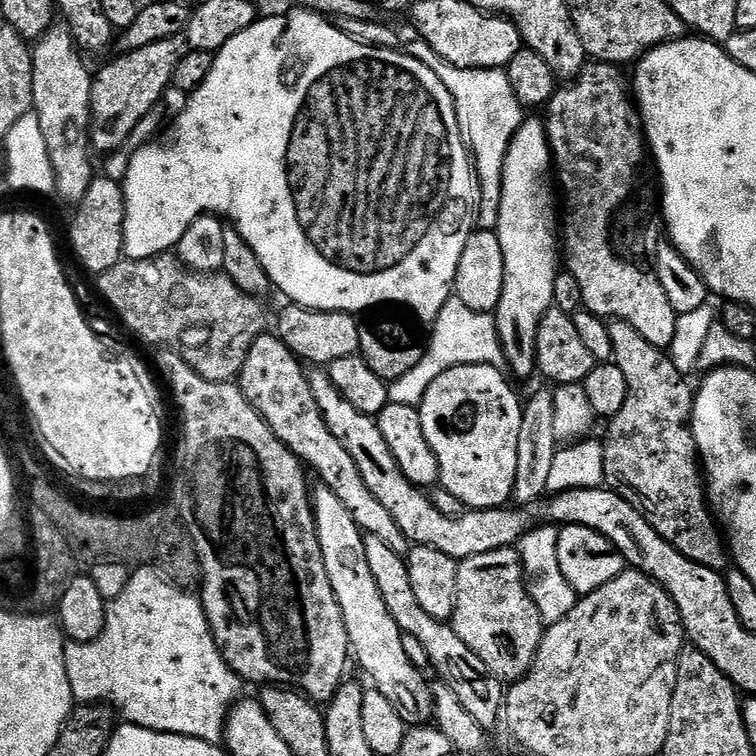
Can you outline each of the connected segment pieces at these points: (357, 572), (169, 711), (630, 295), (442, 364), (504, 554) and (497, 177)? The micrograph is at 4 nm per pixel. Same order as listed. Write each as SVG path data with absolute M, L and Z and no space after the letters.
M320 486L316 492L314 492L314 497L312 500L312 504L314 507L314 538L318 543L318 550L320 546L320 552L318 552L319 557L324 562L324 572L327 573L330 578L330 584L332 589L334 590L334 594L338 598L338 606L342 610L342 614L344 615L344 621L346 622L346 630L348 631L348 643L350 645L351 651L354 653L354 660L361 664L364 667L364 672L369 676L370 679L373 680L375 691L381 692L382 694L386 694L386 698L390 698L390 702L394 702L394 706L399 708L401 712L404 714L404 719L407 721L409 725L415 726L418 724L427 724L429 721L433 719L435 710L436 710L436 702L434 699L433 689L430 687L428 689L428 680L423 671L419 668L416 668L412 662L410 662L410 658L406 656L406 649L403 646L403 640L405 638L405 633L401 632L400 627L398 626L398 622L394 622L394 618L390 614L390 610L386 606L386 602L382 598L382 594L378 590L378 582L374 582L374 574L370 572L370 561L366 558L366 546L364 545L365 533L361 532L359 526L354 522L354 518L350 514L350 510L346 508L342 504L342 498L338 498L338 494L334 492L334 490Z
M140 566L140 569L137 570L136 568L131 573L122 594L119 594L113 600L107 601L104 614L104 627L100 629L100 636L98 638L94 638L90 642L68 640L65 643L64 661L66 662L66 678L70 678L70 690L72 691L73 701L79 702L81 705L105 703L115 709L121 721L129 724L137 724L155 732L169 732L170 734L178 734L179 736L198 738L199 740L219 745L225 739L228 717L232 711L232 707L236 705L237 700L245 695L245 681L241 680L239 674L224 661L220 647L216 645L216 640L212 636L212 627L208 625L208 615L204 613L203 603L197 597L195 600L192 594L189 594L185 589L169 582L163 575L160 577L154 569L142 567L146 566Z
M589 62L580 72L580 77L563 86L557 87L552 101L546 105L546 127L548 129L548 145L552 151L554 172L560 175L560 184L564 187L565 196L562 196L562 256L566 261L566 271L578 278L578 287L582 289L584 308L601 318L611 318L630 322L650 346L658 346L665 350L671 349L674 342L677 315L674 306L666 298L666 290L662 290L662 282L658 282L658 274L649 265L656 259L656 251L662 239L662 224L658 219L658 188L654 183L653 173L650 171L650 149L644 138L641 121L638 119L637 109L634 107L634 96L630 91L630 80L623 76L621 69L615 64Z
M450 298L438 309L430 343L422 362L410 370L410 374L402 374L402 378L391 381L388 386L388 399L393 404L417 407L424 401L426 390L434 386L434 378L446 374L446 370L457 368L463 364L489 364L495 368L505 367L503 346L500 344L500 335L496 329L495 315L478 310L470 310L466 302Z
M515 547L490 550L490 554L474 554L459 561L459 565L458 602L450 621L452 627L495 676L505 682L520 680L538 654L546 625L524 585L519 551Z
M462 68L455 75L450 80L452 96L456 100L464 138L474 157L476 177L480 183L478 224L481 229L492 230L498 222L498 210L502 202L502 170L506 154L514 134L526 119L526 112L510 86L507 71Z

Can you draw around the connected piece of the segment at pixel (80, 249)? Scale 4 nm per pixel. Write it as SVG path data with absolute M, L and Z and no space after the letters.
M97 175L84 199L75 205L76 217L68 236L72 239L72 252L88 272L99 274L110 270L124 254L124 223L126 222L126 198L119 179Z

